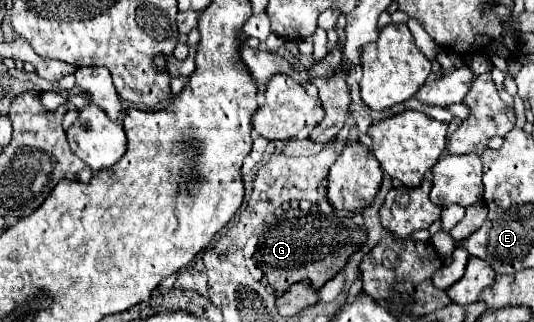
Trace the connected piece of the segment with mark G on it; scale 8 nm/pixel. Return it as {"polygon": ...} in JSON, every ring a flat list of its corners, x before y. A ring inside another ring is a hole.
{"polygon":[[289,209,277,217,275,223,267,225,259,239,259,251,255,261,261,265,265,279,281,295,289,285,309,279,315,289,321,289,329,279,333,279,347,263,347,259,363,247,367,241,367,231,353,223,349,215,331,213,323,215,319,211,303,213,301,209]]}

